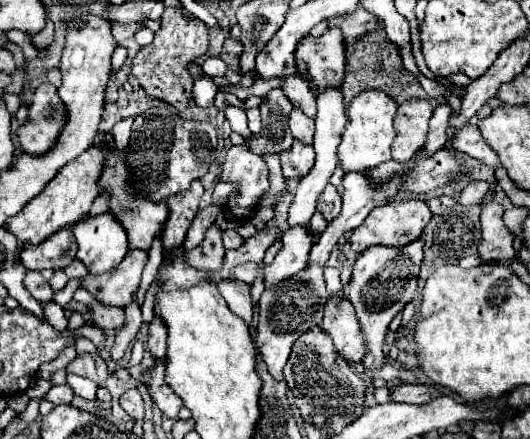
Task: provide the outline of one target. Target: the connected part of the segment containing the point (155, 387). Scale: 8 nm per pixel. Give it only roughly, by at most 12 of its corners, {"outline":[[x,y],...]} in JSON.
{"outline":[[164,361],[148,373],[150,397],[166,417],[178,417],[182,399],[164,381]]}

